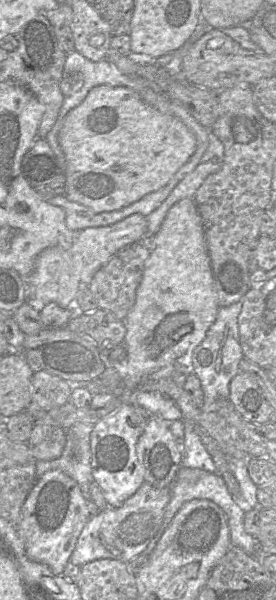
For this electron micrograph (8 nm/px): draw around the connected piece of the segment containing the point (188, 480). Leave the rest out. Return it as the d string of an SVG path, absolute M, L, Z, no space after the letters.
M180 467L178 473L171 486L171 498L166 507L162 525L154 538L149 542L142 554L150 557L157 543L161 539L169 523L179 511L179 509L188 501L193 499L206 499L218 505L226 514L230 530L230 540L233 546L241 548L250 555L257 556L257 541L254 536L248 534L244 529L244 515L243 510L233 500L224 479L218 473L208 472L197 468Z

